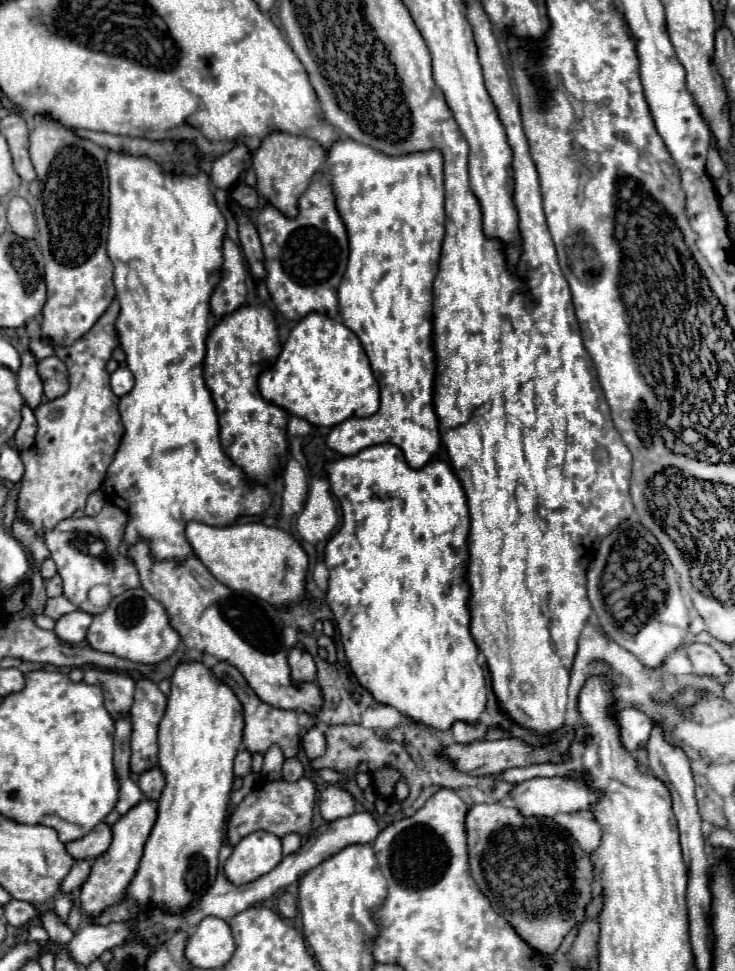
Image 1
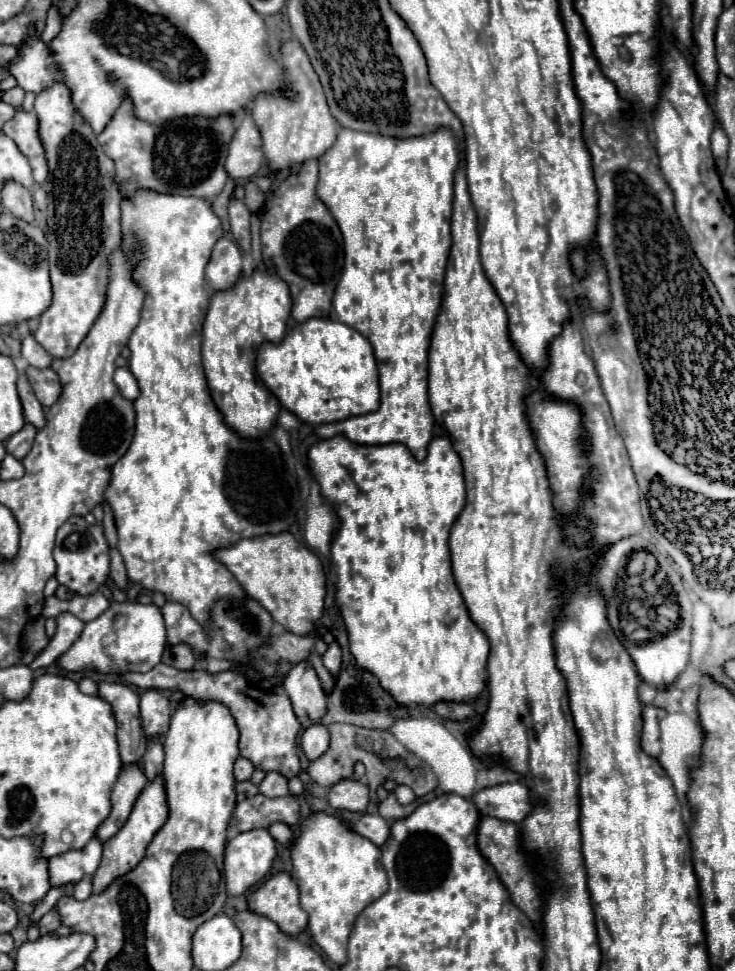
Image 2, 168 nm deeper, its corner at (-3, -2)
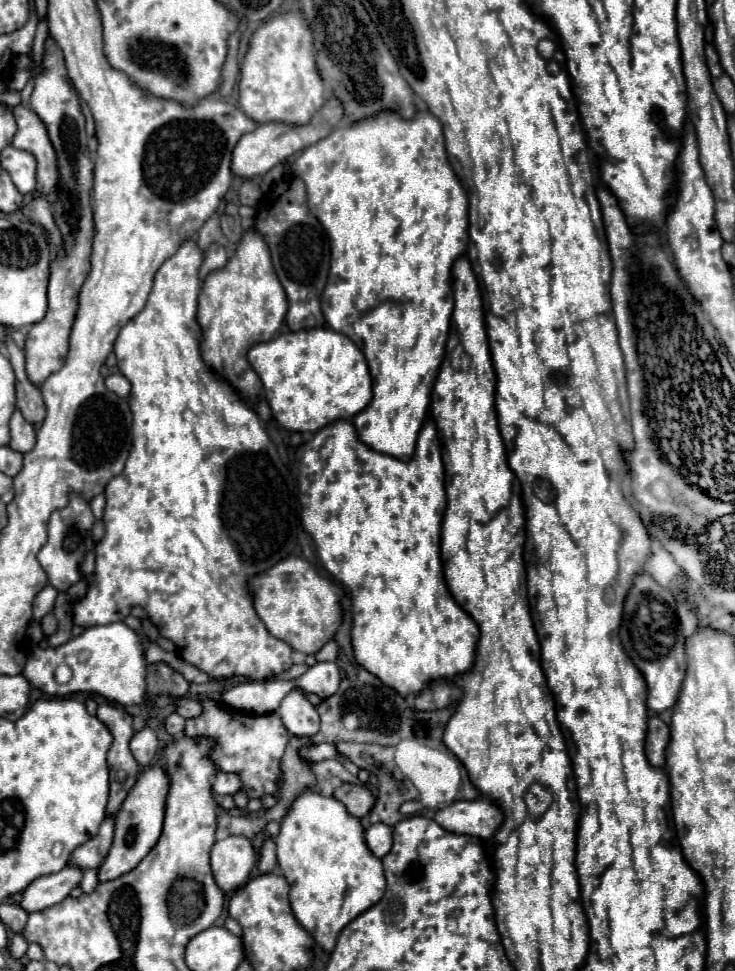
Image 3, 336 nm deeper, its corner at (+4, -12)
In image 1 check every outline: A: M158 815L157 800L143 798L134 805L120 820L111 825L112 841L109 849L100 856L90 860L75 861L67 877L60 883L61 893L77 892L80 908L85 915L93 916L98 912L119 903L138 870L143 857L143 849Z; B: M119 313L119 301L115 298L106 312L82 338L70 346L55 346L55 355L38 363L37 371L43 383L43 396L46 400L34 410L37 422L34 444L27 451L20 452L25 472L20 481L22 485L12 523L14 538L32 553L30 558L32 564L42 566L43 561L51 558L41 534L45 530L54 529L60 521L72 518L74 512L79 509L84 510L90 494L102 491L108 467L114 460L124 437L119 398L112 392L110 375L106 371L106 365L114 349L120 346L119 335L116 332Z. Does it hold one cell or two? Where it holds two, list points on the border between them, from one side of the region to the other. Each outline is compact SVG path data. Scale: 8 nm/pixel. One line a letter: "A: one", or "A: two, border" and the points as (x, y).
A: two, border (91, 862), (88, 876), (77, 891)
B: two, border (55, 353), (67, 371), (68, 386), (60, 396), (51, 400), (46, 399)

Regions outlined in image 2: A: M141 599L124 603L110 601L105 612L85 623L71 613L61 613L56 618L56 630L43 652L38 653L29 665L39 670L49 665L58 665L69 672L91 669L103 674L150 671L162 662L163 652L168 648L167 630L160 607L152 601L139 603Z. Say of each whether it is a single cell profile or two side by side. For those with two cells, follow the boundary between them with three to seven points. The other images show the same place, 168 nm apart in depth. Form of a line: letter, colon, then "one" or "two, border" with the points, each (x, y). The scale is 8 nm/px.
A: two, border (85, 623), (78, 637), (57, 661)

